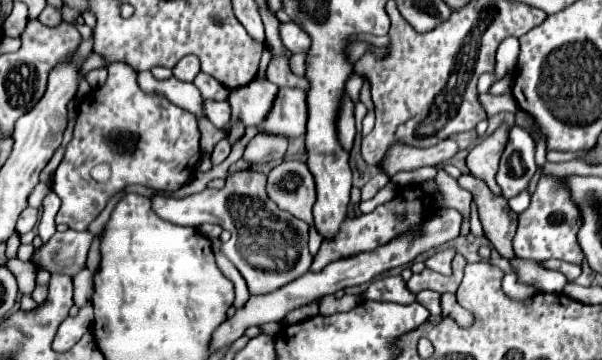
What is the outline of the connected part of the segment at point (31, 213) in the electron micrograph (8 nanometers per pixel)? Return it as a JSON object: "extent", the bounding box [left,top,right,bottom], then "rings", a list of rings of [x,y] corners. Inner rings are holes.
{"extent":[16,207,38,235],"rings":[[[28,207],[28,209],[20,215],[20,219],[18,219],[18,225],[16,225],[18,235],[24,235],[24,233],[32,231],[32,229],[36,227],[36,223],[38,223],[38,211],[32,209],[32,207]]]}

